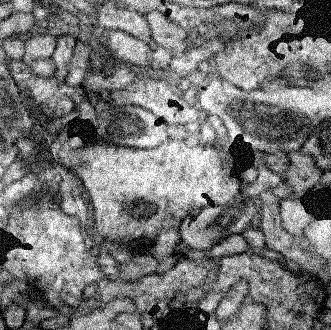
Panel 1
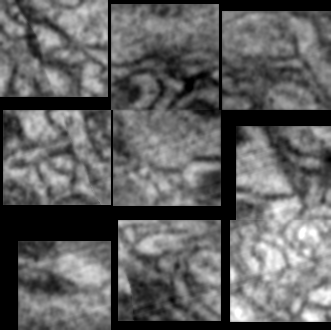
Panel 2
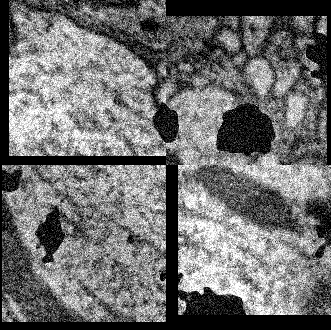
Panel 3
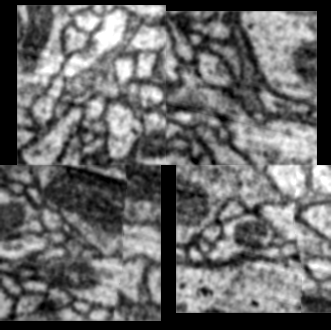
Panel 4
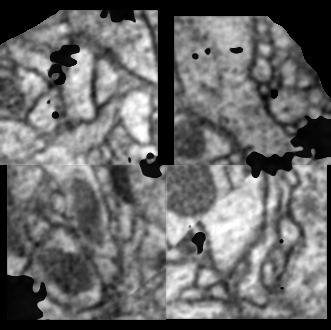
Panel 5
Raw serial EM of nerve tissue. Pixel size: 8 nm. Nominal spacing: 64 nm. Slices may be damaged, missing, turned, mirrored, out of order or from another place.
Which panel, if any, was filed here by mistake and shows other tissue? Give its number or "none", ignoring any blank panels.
3

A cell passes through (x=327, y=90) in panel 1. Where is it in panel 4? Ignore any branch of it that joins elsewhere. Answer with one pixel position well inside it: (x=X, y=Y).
(x=104, y=281)

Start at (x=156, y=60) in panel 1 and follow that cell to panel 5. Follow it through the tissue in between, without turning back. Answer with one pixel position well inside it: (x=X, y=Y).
(x=37, y=227)

